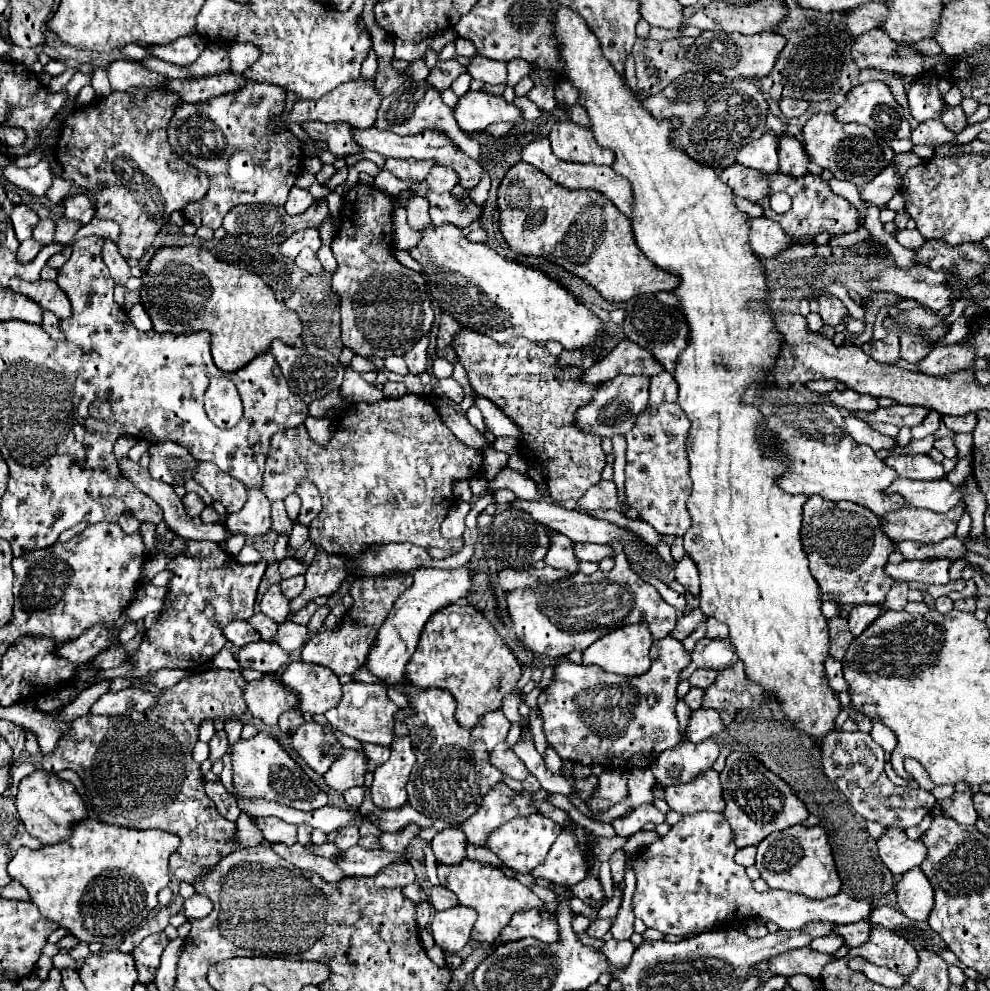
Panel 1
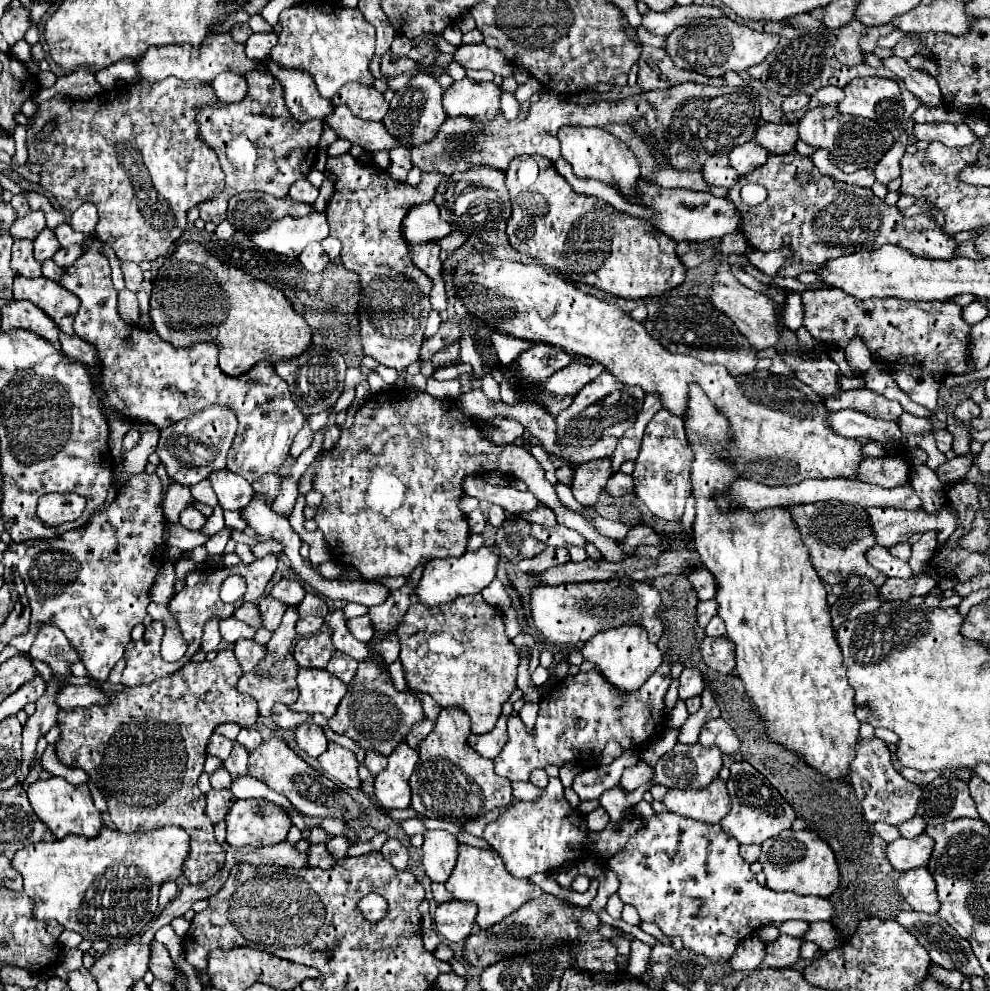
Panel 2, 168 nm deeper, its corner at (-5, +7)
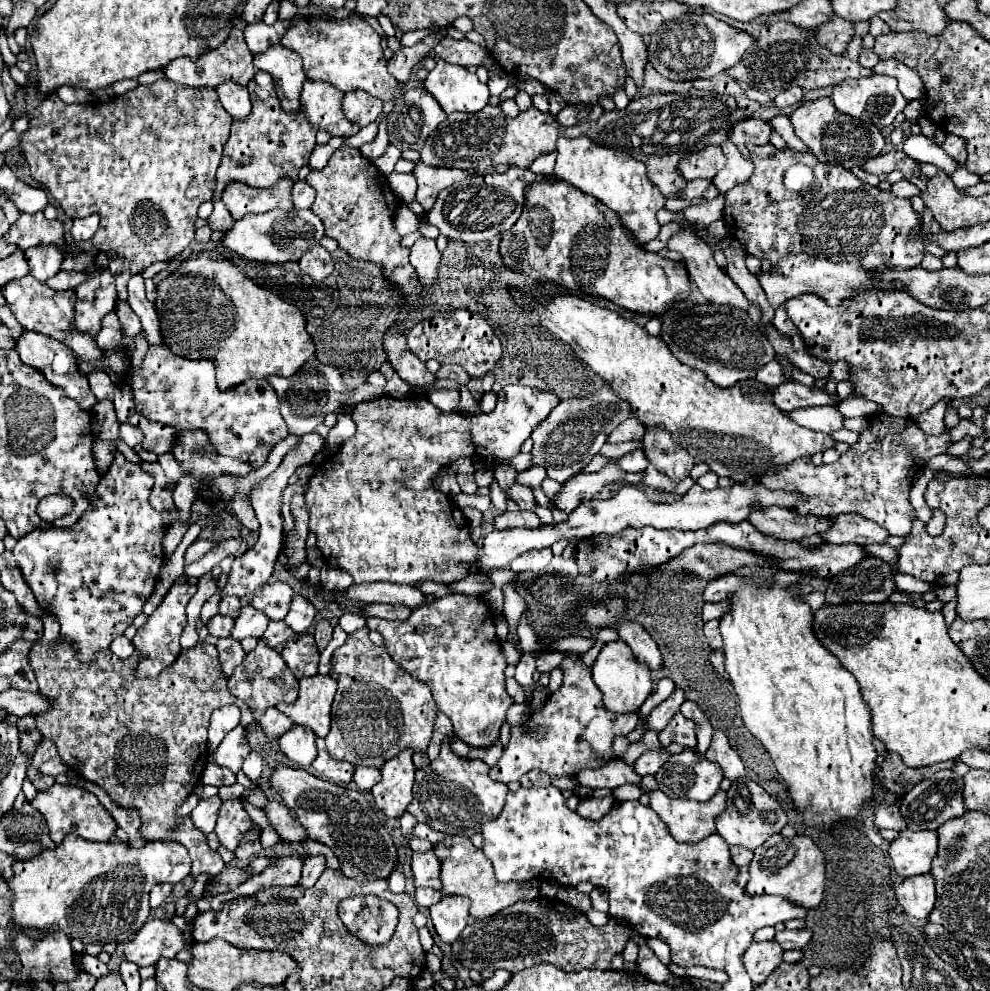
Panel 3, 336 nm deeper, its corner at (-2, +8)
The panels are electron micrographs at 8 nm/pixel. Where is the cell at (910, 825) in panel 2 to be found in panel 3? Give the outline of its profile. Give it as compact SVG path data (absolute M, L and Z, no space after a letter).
M875 806L875 826L877 828L891 828L891 830L903 830L905 820L899 814L899 808L889 806Z

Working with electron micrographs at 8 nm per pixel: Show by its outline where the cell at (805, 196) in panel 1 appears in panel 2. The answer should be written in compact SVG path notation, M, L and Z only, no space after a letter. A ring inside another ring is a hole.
M796 151L784 155L768 155L768 161L758 167L750 177L738 179L734 187L728 189L726 195L734 207L738 209L744 221L744 239L750 247L758 251L776 251L782 245L790 245L792 257L788 263L812 263L820 265L826 259L836 259L846 253L872 251L882 247L884 243L898 245L910 251L916 257L924 259L950 259L954 257L956 243L946 235L928 215L906 217L896 205L886 205L886 201L878 199L872 189L848 185L844 181L836 181L828 175L816 171L814 163L808 157L798 155ZM796 171L810 171L814 179L810 185L800 187L794 179ZM746 183L758 183L766 187L768 197L764 203L756 207L748 207L740 201L740 189Z

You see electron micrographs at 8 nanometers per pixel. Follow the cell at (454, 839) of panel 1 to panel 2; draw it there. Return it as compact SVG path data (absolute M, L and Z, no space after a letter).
M426 831L422 845L422 867L432 883L446 883L458 855L458 841L446 831Z

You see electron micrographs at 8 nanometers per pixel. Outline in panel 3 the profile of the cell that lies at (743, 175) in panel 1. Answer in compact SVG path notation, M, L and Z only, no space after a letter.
M707 146L705 150L691 154L679 162L679 172L685 176L685 180L705 178L713 180L715 174L725 166L725 156L721 146Z

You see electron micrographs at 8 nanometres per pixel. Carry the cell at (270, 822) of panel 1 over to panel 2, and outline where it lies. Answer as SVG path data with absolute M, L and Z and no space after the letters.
M238 799L226 815L228 837L226 841L234 849L242 849L246 845L260 847L260 845L274 845L286 839L290 825L290 817L282 811L282 807L266 801L266 799Z

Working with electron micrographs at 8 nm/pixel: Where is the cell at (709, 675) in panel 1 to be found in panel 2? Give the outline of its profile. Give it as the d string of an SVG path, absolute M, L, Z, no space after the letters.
M688 667L682 671L680 675L680 689L678 689L678 697L682 701L690 699L690 697L696 697L696 695L702 695L702 689L704 689L704 673L700 669L694 669L694 667Z

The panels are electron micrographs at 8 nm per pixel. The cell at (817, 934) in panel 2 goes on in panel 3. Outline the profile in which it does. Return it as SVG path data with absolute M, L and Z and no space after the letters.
M801 928L801 930L781 930L775 934L775 940L783 946L783 950L801 950L807 946L811 940L811 930Z

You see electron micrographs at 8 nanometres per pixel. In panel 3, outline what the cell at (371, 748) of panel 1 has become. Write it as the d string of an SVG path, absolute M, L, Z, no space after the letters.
M355 768L355 776L353 782L357 784L357 788L361 790L369 790L371 786L375 786L379 782L379 768Z

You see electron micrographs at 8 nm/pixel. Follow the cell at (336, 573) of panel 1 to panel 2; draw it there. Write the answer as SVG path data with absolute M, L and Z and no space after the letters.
M286 609L280 627L272 633L270 641L266 643L264 659L250 673L244 673L238 681L238 691L254 697L256 703L258 703L258 711L264 717L272 713L272 707L276 703L292 705L298 699L298 687L296 687L298 665L294 665L294 657L290 657L290 649L292 649L292 643L296 639L296 629L294 629L296 621L298 621L298 611L296 609Z

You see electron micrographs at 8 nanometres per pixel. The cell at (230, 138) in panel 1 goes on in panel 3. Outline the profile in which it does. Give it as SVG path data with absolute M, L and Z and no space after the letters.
M257 72L249 82L249 94L253 110L243 122L233 122L229 140L225 144L225 158L221 160L221 166L217 170L217 190L213 196L213 212L207 218L207 224L211 230L227 230L233 224L233 218L229 212L223 212L221 194L231 180L249 184L253 188L273 188L283 176L297 178L297 172L309 164L309 156L315 148L315 134L319 128L315 128L303 112L285 114L279 106L279 100L275 96L273 78L267 72Z

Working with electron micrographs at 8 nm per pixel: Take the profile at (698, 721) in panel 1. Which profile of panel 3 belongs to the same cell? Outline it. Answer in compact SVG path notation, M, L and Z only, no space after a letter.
M719 730L713 732L713 738L705 752L705 758L709 762L719 764L723 770L723 776L727 776L729 780L737 780L737 778L745 776L743 762L739 758L739 754L735 752L735 748L731 748L731 742L727 740L725 732L719 732Z

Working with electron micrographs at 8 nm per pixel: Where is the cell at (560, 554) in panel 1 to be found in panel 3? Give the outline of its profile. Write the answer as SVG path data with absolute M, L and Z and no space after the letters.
M513 484L513 486L509 488L509 494L511 494L511 498L519 504L521 510L533 510L533 508L537 506L537 500L535 500L535 496L533 496L533 490L529 490L529 488L525 488L525 486Z

